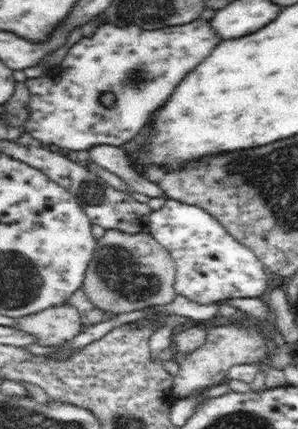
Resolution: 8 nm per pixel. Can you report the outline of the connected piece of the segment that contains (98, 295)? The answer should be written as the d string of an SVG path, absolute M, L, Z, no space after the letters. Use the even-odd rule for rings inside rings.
M105 230L104 235L96 240L81 288L98 311L124 314L172 302L176 296L174 276L176 269L172 255L150 233L126 234L119 230Z

